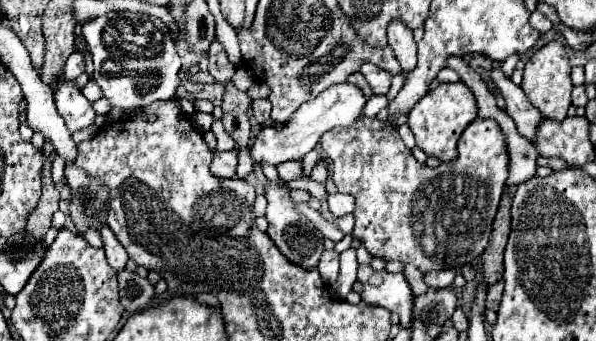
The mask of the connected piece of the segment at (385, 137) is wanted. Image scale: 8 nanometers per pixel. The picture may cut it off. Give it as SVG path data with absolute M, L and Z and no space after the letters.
M361 117L351 127L335 127L321 139L321 149L333 167L333 181L339 193L355 197L353 237L365 241L369 253L385 253L387 261L415 265L421 273L439 269L461 269L477 261L485 251L491 223L507 177L507 155L501 129L493 119L475 119L459 139L459 157L431 169L419 163L405 147L397 129L389 129L377 117Z

